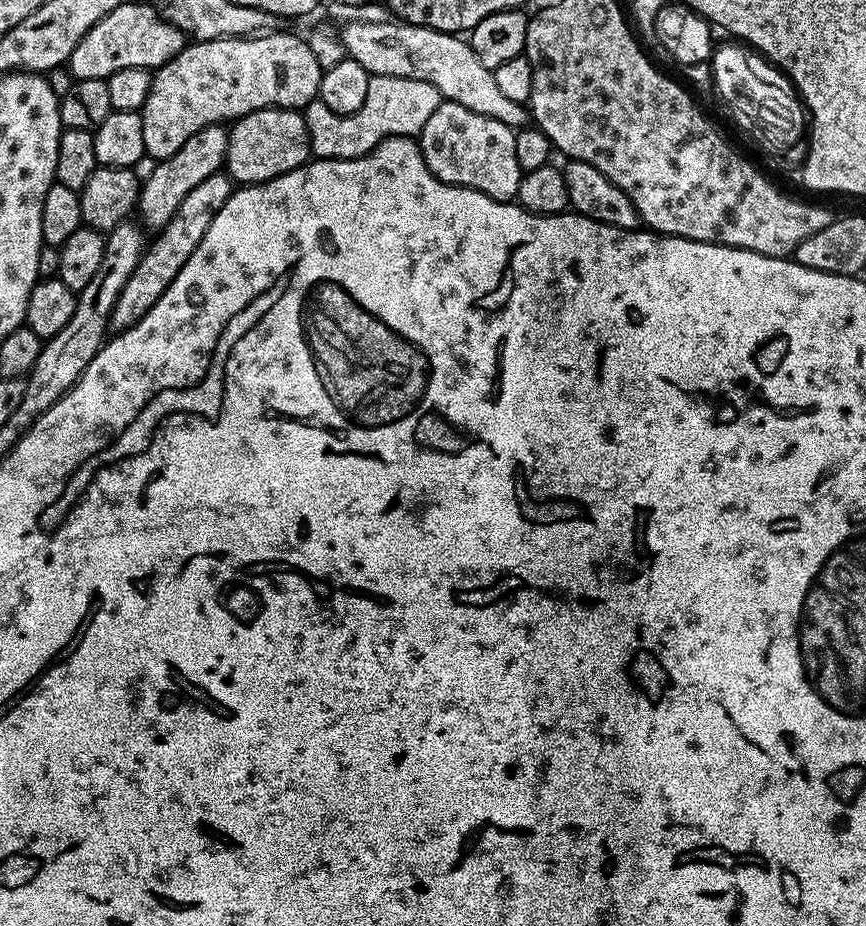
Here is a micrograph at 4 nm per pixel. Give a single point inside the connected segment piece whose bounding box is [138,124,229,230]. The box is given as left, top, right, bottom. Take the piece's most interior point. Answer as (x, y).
(202, 154)

